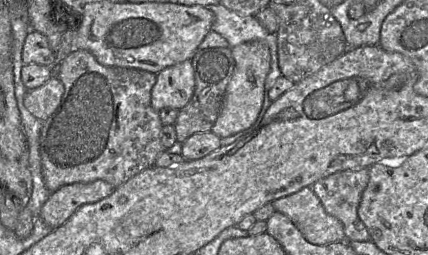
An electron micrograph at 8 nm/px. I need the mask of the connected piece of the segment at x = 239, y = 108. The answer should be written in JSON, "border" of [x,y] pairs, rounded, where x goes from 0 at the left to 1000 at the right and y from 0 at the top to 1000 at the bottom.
{"border":[[[617,161],[570,165],[540,188],[549,235],[544,294],[528,345],[521,412],[491,518],[514,541],[584,506],[605,463],[617,400],[619,314],[631,278],[631,192]]]}

